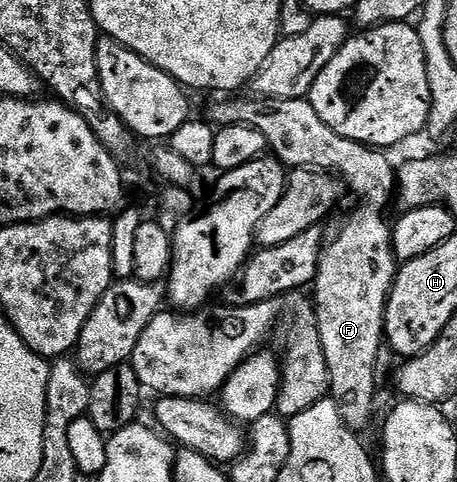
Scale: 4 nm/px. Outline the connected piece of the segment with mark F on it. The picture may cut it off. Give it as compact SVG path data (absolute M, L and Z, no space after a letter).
M248 94L249 96L238 95L236 98L217 98L213 105L209 108L207 113L208 119L214 125L224 126L226 124L246 124L255 130L259 130L259 134L265 136L265 143L268 151L272 153L276 159L280 160L282 164L288 166L290 169L307 168L310 170L324 170L326 173L332 174L334 177L341 176L340 183L350 188L355 195L361 199L361 205L353 212L353 217L342 226L337 232L337 237L330 239L328 243L322 247L321 261L317 267L317 279L311 285L311 299L313 307L317 309L317 325L319 326L319 338L323 342L323 354L327 354L327 370L329 371L329 391L331 398L337 403L341 410L341 416L349 423L349 427L354 430L362 430L369 424L369 419L373 416L373 391L377 388L377 355L381 352L381 344L383 348L383 337L385 334L385 304L389 300L389 292L393 288L393 280L397 277L397 270L399 261L393 255L393 230L390 221L385 221L384 208L391 204L395 196L395 168L394 165L389 165L389 160L384 151L374 150L364 144L356 144L353 140L343 138L339 134L335 134L335 130L331 130L331 126L327 126L327 122L323 122L323 118L319 118L319 114L315 114L315 106L311 106L308 99L292 100L291 98L267 98L266 96L258 96L256 94Z

